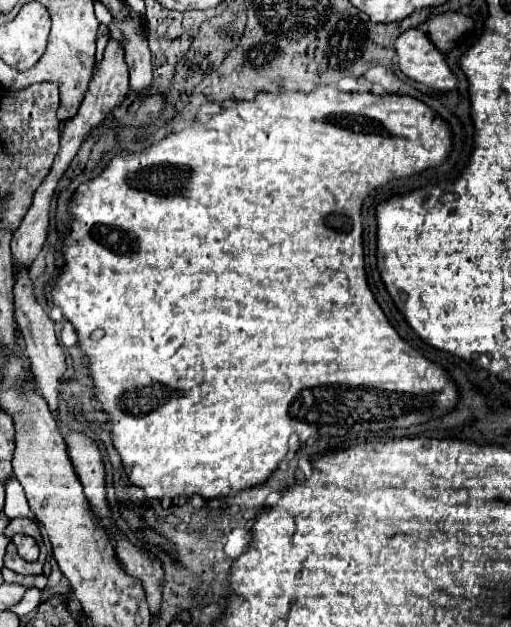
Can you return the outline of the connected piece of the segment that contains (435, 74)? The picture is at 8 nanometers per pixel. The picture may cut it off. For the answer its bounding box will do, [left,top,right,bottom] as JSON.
[395,29,457,91]

